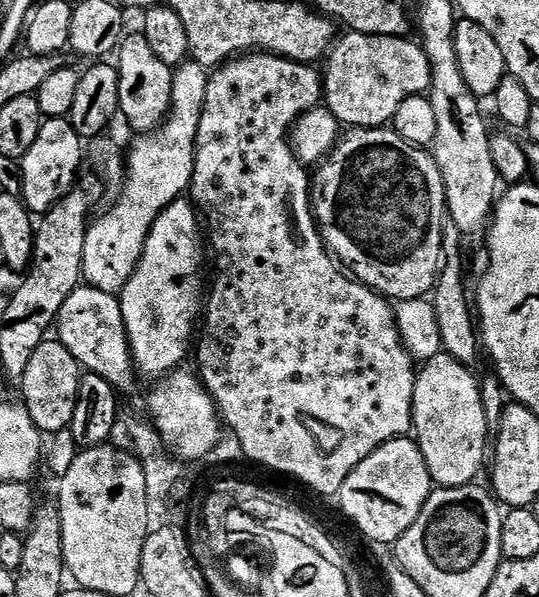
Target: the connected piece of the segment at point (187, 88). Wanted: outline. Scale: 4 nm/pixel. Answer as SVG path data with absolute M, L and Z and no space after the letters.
M188 60L174 71L171 80L171 112L162 126L143 132L125 154L123 191L108 214L92 221L84 240L82 281L94 290L118 295L133 276L143 255L145 240L157 216L173 201L188 193L195 167L195 141L207 95L208 71Z

